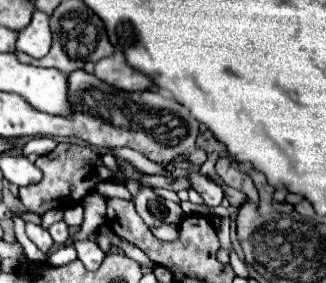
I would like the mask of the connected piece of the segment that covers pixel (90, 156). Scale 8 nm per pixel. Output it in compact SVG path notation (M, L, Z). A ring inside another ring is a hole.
M58 144L52 152L40 156L36 160L36 168L42 170L44 178L36 186L20 188L20 202L28 212L44 214L50 208L68 208L80 202L92 184L96 184L102 176L94 176L94 166L98 164L98 154L90 146L74 146L74 144ZM94 178L94 182L92 182Z

